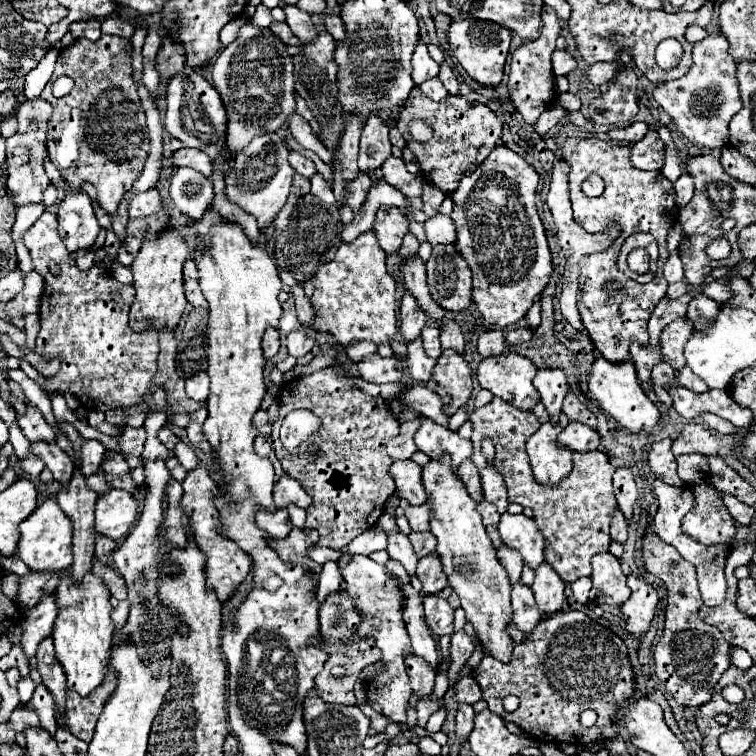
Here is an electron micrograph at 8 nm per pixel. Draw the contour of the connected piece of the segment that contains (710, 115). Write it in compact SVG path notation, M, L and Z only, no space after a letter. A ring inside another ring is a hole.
M721 34L707 36L693 44L693 66L679 78L655 88L653 98L673 118L677 130L699 148L723 148L729 144L729 120L741 110L735 62L727 54L727 40Z

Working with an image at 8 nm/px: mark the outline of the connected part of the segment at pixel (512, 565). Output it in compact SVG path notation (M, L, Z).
M501 546L497 550L497 556L501 558L501 564L505 566L509 578L511 578L511 584L519 580L521 576L521 568L523 568L523 562L521 562L521 554L517 554L517 550L509 550L509 546Z

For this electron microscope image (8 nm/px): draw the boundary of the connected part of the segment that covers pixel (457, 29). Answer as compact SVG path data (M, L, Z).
M461 20L453 22L449 32L449 46L459 60L459 64L467 70L471 78L475 78L483 86L497 86L503 78L503 66L509 52L509 40L511 32L503 26L497 26L495 22L477 22L477 20Z

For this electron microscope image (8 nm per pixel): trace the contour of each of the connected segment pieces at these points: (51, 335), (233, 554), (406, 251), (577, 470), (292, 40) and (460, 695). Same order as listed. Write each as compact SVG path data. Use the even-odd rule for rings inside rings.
M45 210L23 234L31 252L33 270L45 280L39 318L41 330L35 352L45 360L61 356L61 368L55 376L43 376L45 392L71 392L87 410L129 408L141 402L141 394L153 382L159 355L158 331L152 327L137 333L129 326L129 308L135 298L131 284L121 284L103 266L91 266L87 272L75 266L63 240L57 234L57 218ZM49 260L61 266L61 276L49 276Z
M199 460L195 470L187 472L187 478L183 480L183 498L181 498L181 506L185 516L189 516L189 528L195 536L195 542L199 544L199 548L205 552L207 558L207 588L215 590L217 598L221 602L225 602L233 590L245 580L245 576L251 570L251 558L247 552L243 552L233 540L225 538L221 534L221 520L219 520L219 510L215 506L215 500L221 496L221 488L219 484L211 478L211 472L205 468L205 464Z
M409 232L409 234L405 236L405 240L403 240L403 246L401 246L399 254L401 254L403 258L407 258L407 256L415 256L415 254L417 254L417 248L419 248L419 240Z
M493 398L489 404L475 408L469 420L475 428L471 436L471 442L475 446L471 460L479 470L487 464L493 464L505 478L509 502L517 502L533 510L533 520L537 522L537 528L547 542L545 560L565 582L573 582L581 576L591 576L591 558L599 552L609 552L609 524L613 512L617 510L611 484L611 476L617 466L611 464L611 458L601 450L591 450L585 454L573 452L573 470L569 478L563 478L557 486L541 486L541 482L531 476L533 472L525 452L525 440L541 426L533 413L519 410L501 398ZM485 438L491 438L491 442L495 444L495 458L491 462L487 462L485 454L481 452L481 442Z
M273 22L271 26L269 26L285 44L293 44L293 46L299 46L301 42L297 42L297 38L295 38L295 34L289 30L289 26L287 26L287 22Z
M471 674L463 676L457 684L455 684L455 696L459 702L465 702L465 704L475 704L477 700L481 700L481 690L477 686L477 682L473 680Z

